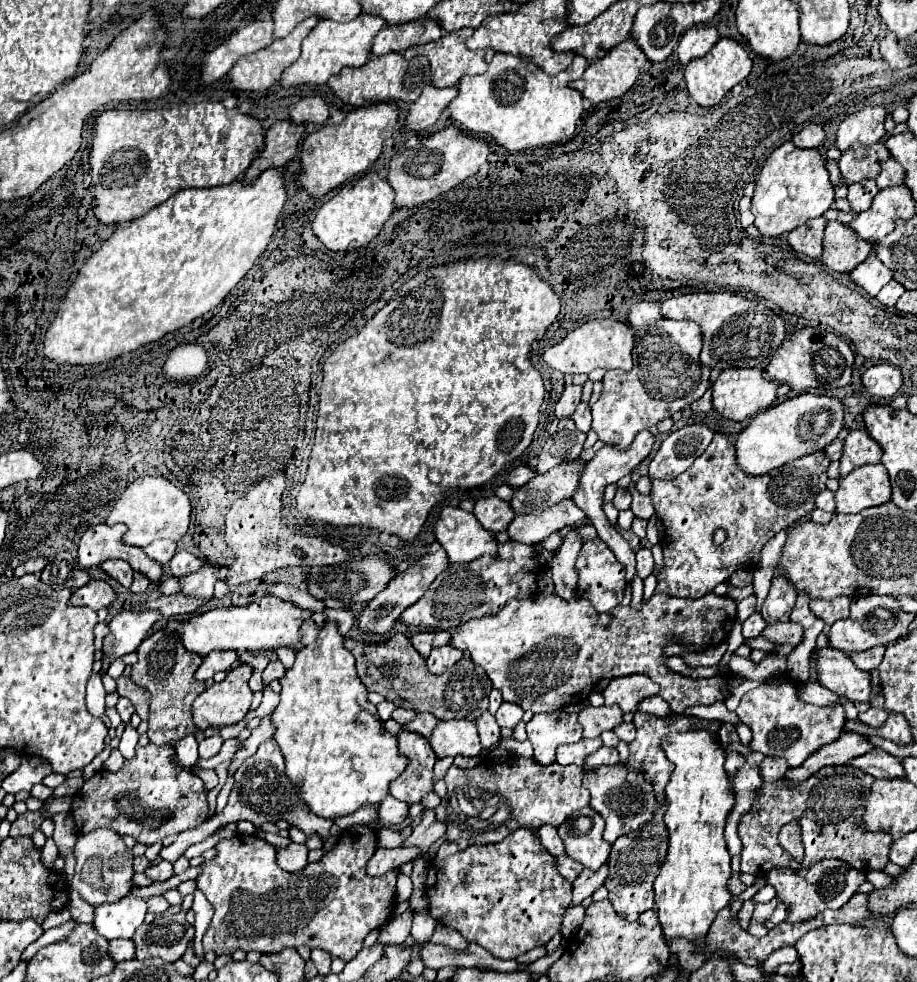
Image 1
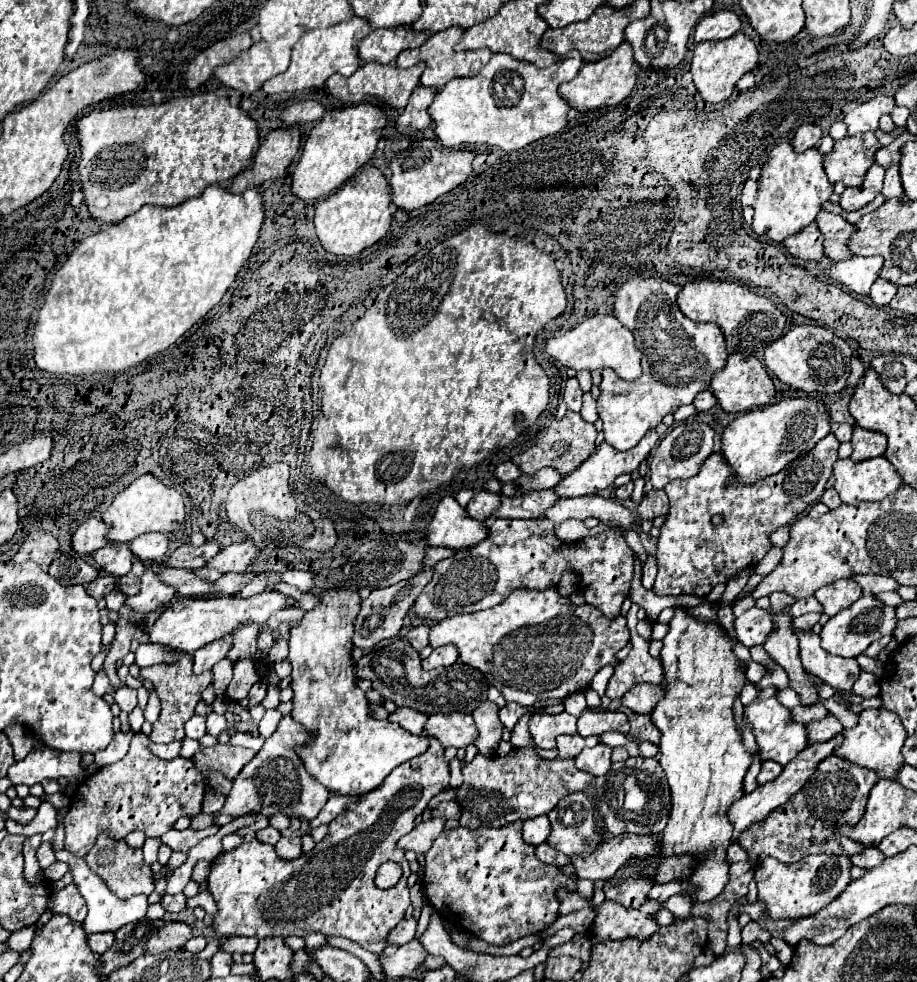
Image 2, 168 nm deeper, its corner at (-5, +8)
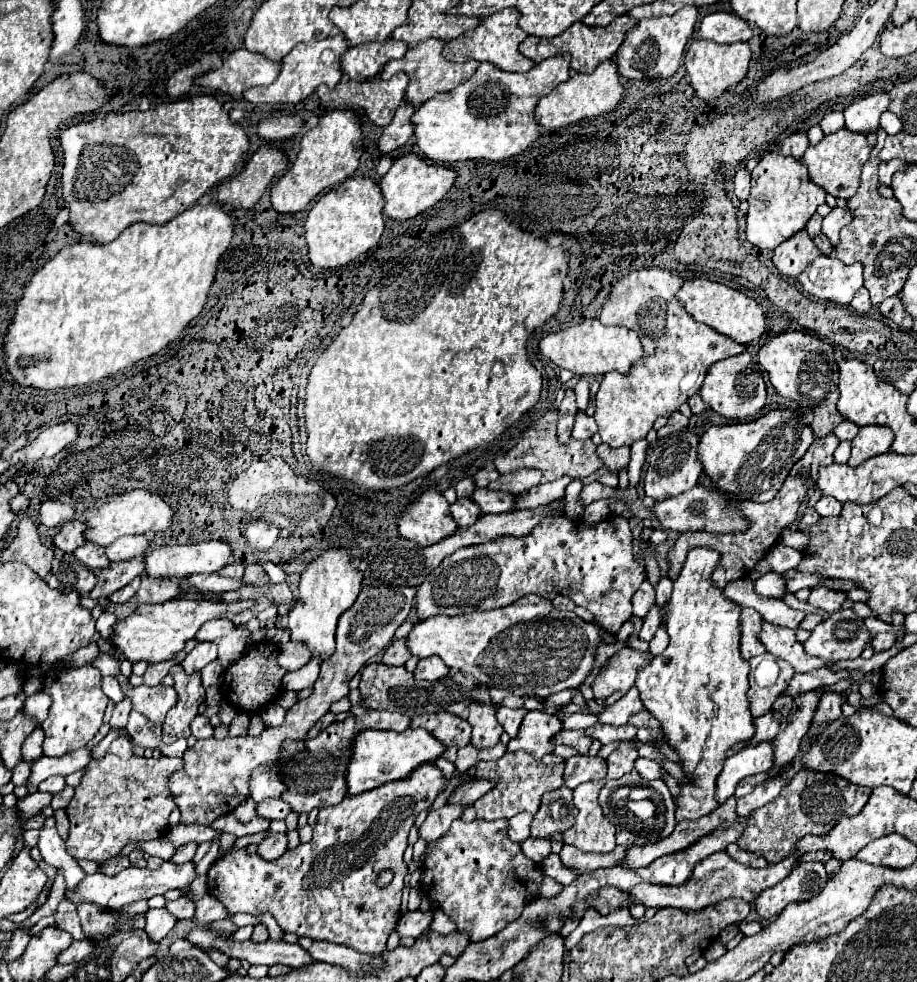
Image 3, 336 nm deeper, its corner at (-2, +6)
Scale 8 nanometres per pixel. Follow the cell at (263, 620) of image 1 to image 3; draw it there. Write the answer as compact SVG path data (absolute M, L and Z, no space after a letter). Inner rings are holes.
M177 598L177 600L169 600L163 604L145 604L145 606L137 606L137 610L133 614L129 614L129 618L117 620L113 626L113 634L111 634L111 644L115 646L115 650L129 662L147 662L147 664L157 664L163 660L173 658L179 650L183 650L185 642L195 638L197 630L203 626L203 622L217 618L223 610L227 612L241 612L245 608L253 606L253 602L233 602L233 604L225 604L213 598Z

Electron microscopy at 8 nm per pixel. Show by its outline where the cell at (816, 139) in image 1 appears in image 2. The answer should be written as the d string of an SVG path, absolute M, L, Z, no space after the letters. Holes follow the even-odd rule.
M804 124L796 130L794 138L792 138L792 146L796 152L804 152L808 148L814 148L820 144L822 138L822 128L816 124Z

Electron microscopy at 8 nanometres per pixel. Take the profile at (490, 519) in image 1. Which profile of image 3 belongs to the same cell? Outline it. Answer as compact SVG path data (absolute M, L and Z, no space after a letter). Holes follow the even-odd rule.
M459 498L455 504L451 504L449 512L451 512L451 518L457 522L459 528L471 526L481 514L481 510L477 508L477 504L471 498Z

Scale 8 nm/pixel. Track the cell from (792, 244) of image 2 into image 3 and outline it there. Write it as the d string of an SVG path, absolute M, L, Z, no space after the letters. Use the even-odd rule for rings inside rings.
M805 230L785 240L773 250L773 264L785 278L797 278L821 252Z

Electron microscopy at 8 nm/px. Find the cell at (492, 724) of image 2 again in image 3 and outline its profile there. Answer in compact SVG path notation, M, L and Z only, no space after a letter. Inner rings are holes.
M471 704L467 722L473 728L471 744L475 748L493 748L499 742L499 736L503 732L503 728L495 718L495 708L493 706Z

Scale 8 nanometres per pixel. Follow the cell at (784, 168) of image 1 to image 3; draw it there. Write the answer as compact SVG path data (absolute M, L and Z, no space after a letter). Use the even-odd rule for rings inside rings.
M767 154L751 172L751 194L747 198L747 240L761 250L775 250L781 242L803 230L807 220L815 214L817 206L825 204L825 190L807 178L807 168L789 156Z

